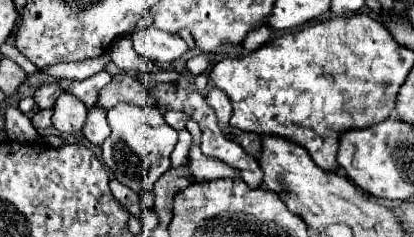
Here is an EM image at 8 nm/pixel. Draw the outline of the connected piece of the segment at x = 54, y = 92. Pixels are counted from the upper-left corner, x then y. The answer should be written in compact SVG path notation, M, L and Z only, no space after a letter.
M64 79L61 80L60 83L46 83L46 85L42 85L42 87L34 93L36 105L38 105L40 109L50 109L62 91L71 94L71 80Z

